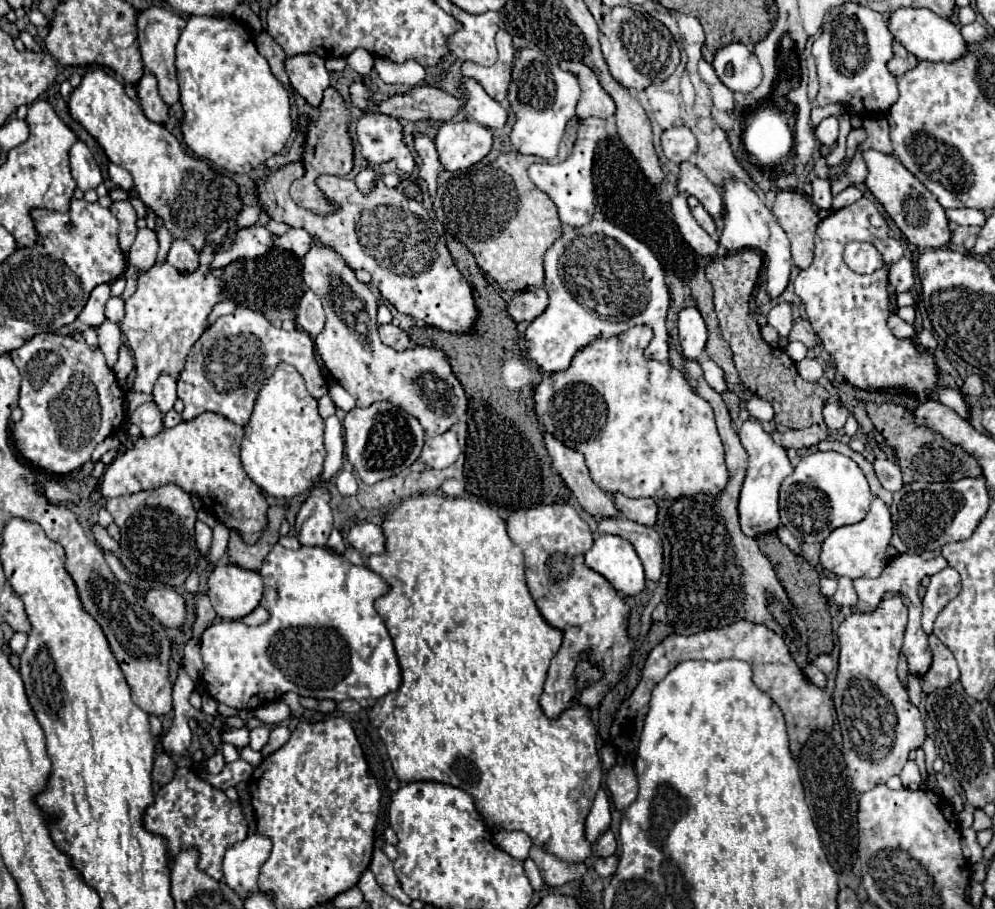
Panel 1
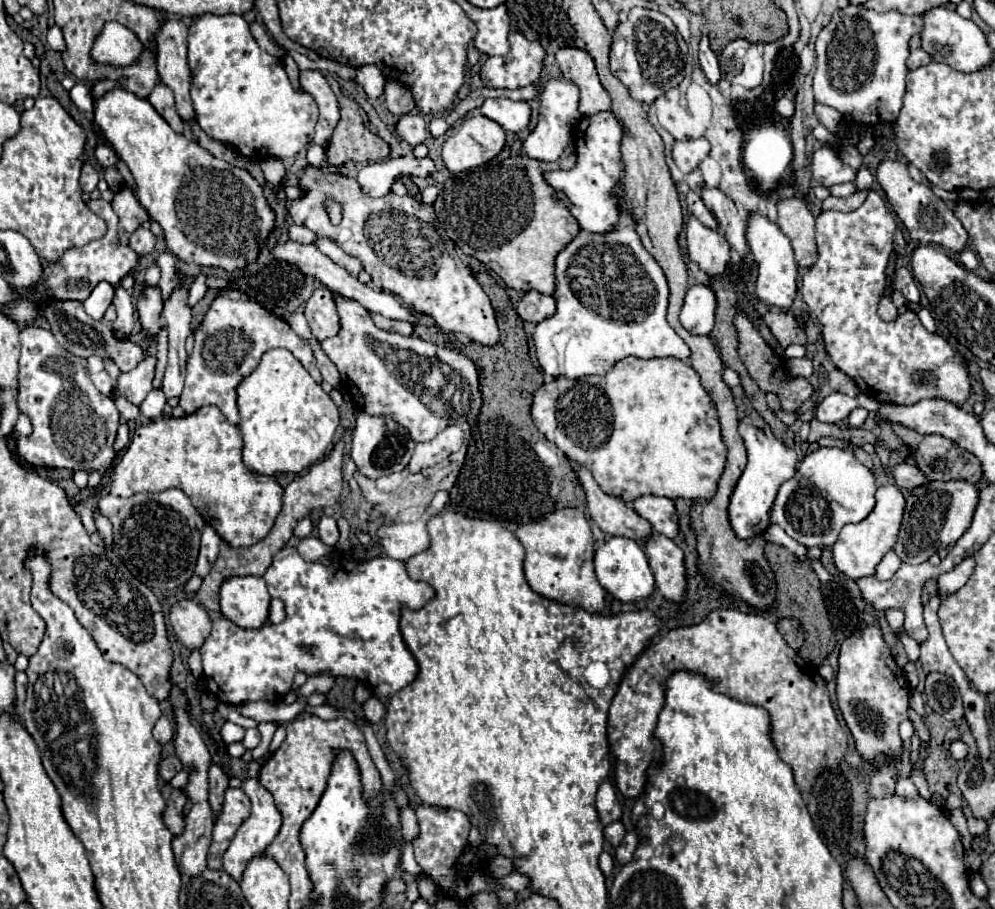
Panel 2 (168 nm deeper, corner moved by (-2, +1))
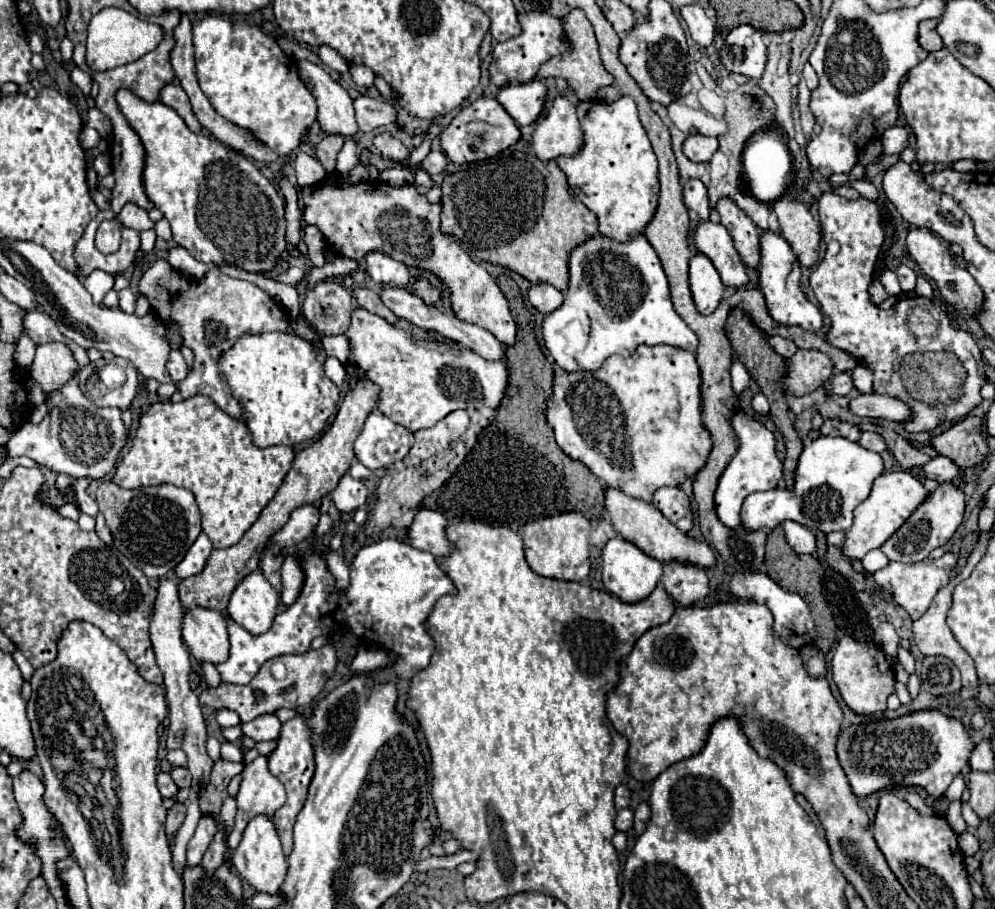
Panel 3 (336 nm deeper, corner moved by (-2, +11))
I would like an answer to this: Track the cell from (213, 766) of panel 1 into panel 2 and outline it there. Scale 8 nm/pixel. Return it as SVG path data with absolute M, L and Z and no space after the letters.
M211 765L209 767L209 803L211 803L211 811L215 817L221 813L223 793L227 787L229 787L229 779L223 773L223 769L219 765Z

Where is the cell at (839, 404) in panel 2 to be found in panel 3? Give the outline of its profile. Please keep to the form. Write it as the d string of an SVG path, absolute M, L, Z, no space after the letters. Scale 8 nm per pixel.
M837 373L831 379L831 391L833 391L833 395L847 397L851 393L851 389L853 389L853 385L851 385L851 375L849 373Z

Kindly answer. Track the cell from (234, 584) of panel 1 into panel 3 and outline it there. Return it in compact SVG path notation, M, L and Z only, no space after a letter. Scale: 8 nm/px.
M257 571L249 573L231 593L227 613L253 635L267 631L279 607L279 593Z

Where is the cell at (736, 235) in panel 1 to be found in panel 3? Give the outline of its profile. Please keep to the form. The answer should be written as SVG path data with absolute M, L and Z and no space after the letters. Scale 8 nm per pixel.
M765 231L761 235L761 261L759 261L759 287L767 299L767 309L769 315L783 325L801 325L803 329L809 331L819 331L823 325L821 311L815 309L813 303L807 301L805 293L801 291L799 285L801 277L801 265L791 249L791 245L785 241L781 233L775 231Z

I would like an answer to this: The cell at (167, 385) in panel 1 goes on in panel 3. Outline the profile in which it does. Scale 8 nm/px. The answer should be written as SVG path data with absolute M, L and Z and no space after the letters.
M173 349L173 351L169 353L167 371L169 371L169 375L171 375L171 381L173 381L173 383L179 383L179 381L183 381L183 379L185 379L185 375L187 375L189 367L187 367L187 363L185 363L185 359L183 359L183 355L181 355L181 351L179 351L179 349Z

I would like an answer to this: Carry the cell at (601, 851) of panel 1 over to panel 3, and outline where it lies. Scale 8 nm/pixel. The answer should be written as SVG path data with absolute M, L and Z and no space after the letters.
M619 809L617 817L615 817L615 829L617 831L629 831L633 825L633 813L629 809Z

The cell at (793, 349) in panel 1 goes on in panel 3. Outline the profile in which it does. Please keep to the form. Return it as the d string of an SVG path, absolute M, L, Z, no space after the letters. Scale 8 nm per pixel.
M769 337L769 343L771 343L771 347L773 347L779 355L783 355L785 359L793 357L795 351L797 351L797 345L795 345L791 339L783 339L783 337Z

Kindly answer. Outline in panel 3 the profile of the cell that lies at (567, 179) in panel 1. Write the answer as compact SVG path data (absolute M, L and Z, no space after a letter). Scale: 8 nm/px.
M621 97L615 103L581 101L577 105L577 115L583 129L583 145L571 157L557 157L557 165L567 175L567 181L573 193L581 199L581 203L589 211L595 213L601 235L607 235L609 239L615 239L615 241L633 239L635 235L643 233L643 227L651 221L657 207L657 197L659 197L657 159L645 135L645 129L639 123L635 101L631 97Z

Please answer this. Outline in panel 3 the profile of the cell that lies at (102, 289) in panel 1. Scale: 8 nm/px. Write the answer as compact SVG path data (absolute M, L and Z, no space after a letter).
M93 271L89 277L83 279L89 295L93 297L93 303L99 305L103 301L103 297L107 295L107 291L113 289L113 275L105 273L105 271Z

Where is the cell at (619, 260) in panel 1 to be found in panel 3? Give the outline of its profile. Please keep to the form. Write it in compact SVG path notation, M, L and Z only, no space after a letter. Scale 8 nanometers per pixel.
M593 235L577 245L569 255L569 285L565 291L565 301L559 309L545 315L543 319L543 341L553 357L553 361L565 371L597 371L605 359L611 355L627 357L637 345L673 345L685 351L697 349L695 333L675 315L667 275L661 261L645 239L637 235L633 241L619 243L605 235Z

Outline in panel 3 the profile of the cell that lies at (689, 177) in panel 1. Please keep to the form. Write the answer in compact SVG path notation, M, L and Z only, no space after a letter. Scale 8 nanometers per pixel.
M721 197L717 201L717 213L721 217L721 225L727 227L735 241L735 249L741 255L747 267L757 267L759 263L759 229L757 225L737 207L737 203L729 197Z

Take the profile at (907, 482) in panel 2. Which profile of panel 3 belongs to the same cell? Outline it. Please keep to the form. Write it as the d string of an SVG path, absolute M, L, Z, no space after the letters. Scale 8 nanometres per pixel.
M933 457L931 461L927 461L923 467L923 475L927 479L933 479L937 483L945 483L945 481L955 481L961 477L963 469L955 467L955 463L951 463L951 459L947 457Z

